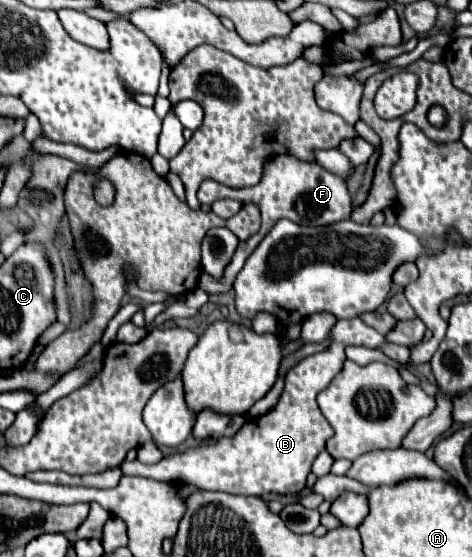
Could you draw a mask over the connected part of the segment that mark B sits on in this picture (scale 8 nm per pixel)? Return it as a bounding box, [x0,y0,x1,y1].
[120,317,384,497]

